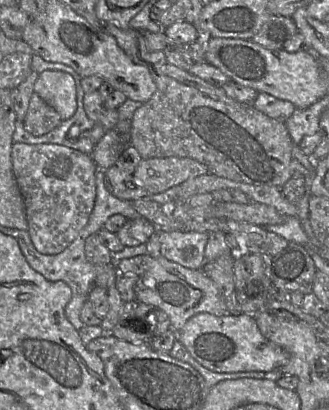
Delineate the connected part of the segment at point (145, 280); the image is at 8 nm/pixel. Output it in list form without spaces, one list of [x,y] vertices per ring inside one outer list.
[[[161,255],[153,257],[152,265],[139,276],[135,284],[135,297],[144,304],[164,311],[169,317],[171,329],[175,332],[182,329],[185,323],[198,313],[210,313],[215,316],[229,314],[216,285],[201,269],[183,267]]]

